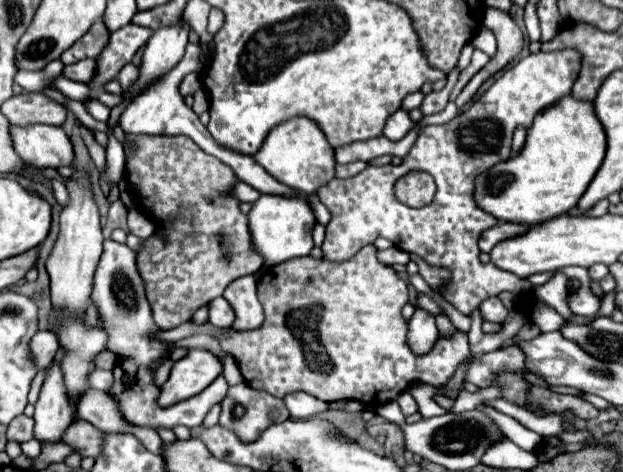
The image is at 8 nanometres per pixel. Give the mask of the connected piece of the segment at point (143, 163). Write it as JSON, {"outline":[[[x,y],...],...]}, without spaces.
{"outline":[[[125,134],[125,138],[133,144],[133,150],[125,148],[127,184],[133,190],[131,194],[137,206],[155,220],[161,232],[141,242],[141,248],[137,250],[137,270],[141,272],[141,278],[145,278],[145,296],[151,304],[157,328],[171,330],[189,322],[201,306],[207,306],[213,298],[221,296],[233,280],[255,274],[263,266],[263,260],[253,252],[253,244],[249,244],[247,216],[239,208],[241,202],[231,196],[237,176],[233,176],[233,170],[227,164],[205,154],[187,136]]]}

